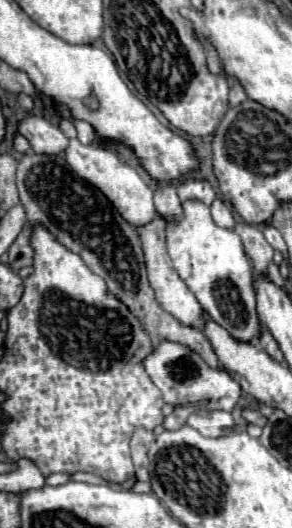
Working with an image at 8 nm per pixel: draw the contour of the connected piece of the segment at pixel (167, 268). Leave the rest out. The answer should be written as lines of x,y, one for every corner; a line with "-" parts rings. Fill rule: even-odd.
155,214
155,218
149,222
149,224
143,224
143,226
135,226
137,234
139,234
139,240
143,244
143,252
145,252
145,264
147,264
147,274
149,274
149,284
151,288
155,290
157,294
157,300
159,304
163,306
163,310
167,310
169,314
173,314
175,318
179,318
183,324
189,324
189,326
197,326
197,328
203,328
203,320
201,320
201,306
195,298
195,294
191,294
191,290
185,286
185,282
179,278
177,270
173,268
173,262
167,254
167,248
165,248
165,218
161,214

